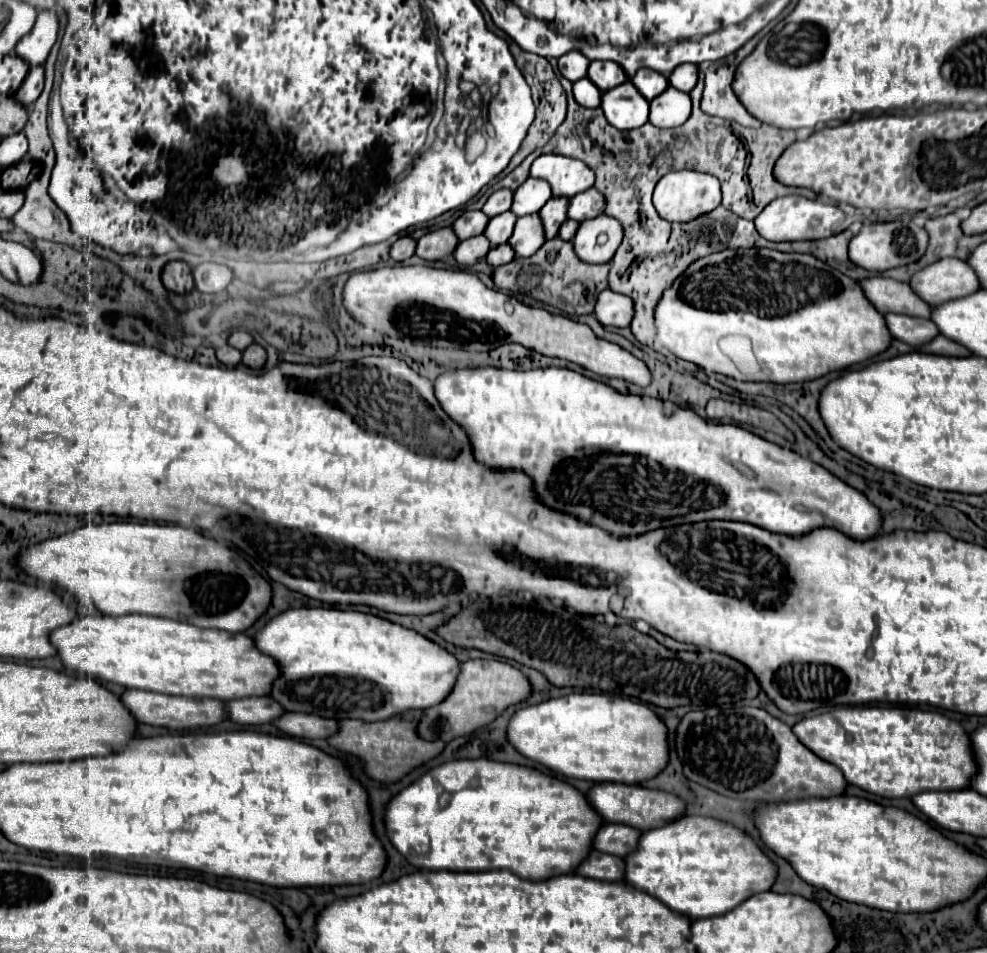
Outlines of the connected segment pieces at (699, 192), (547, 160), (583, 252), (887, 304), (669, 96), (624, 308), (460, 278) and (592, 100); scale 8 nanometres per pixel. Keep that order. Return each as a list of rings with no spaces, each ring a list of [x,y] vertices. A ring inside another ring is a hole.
[[[680,170],[680,172],[666,174],[656,184],[656,192],[654,192],[654,206],[658,214],[662,214],[666,222],[680,222],[680,224],[712,212],[720,204],[720,200],[722,200],[720,182],[710,174],[692,172],[692,170]]]
[[[542,154],[534,160],[530,176],[542,178],[552,186],[554,196],[576,196],[594,186],[596,174],[582,160],[560,156],[560,154]]]
[[[600,214],[592,220],[582,222],[572,242],[580,260],[588,264],[604,264],[612,260],[616,248],[622,242],[622,236],[622,224],[612,216]]]
[[[868,278],[862,280],[860,286],[864,288],[868,300],[876,306],[878,312],[888,314],[910,314],[918,318],[930,318],[934,306],[926,304],[908,282],[898,282],[892,278]]]
[[[668,86],[650,102],[650,124],[656,128],[678,128],[690,118],[690,110],[690,96]]]
[[[604,290],[598,296],[594,312],[602,326],[626,328],[630,326],[630,320],[634,318],[634,302],[630,302],[630,296],[624,296],[612,290]]]
[[[384,266],[370,272],[356,272],[344,286],[344,306],[362,326],[394,338],[412,338],[438,348],[462,348],[470,352],[488,352],[502,342],[516,342],[538,354],[580,364],[582,368],[606,378],[622,378],[638,386],[650,384],[650,372],[642,360],[634,358],[630,352],[612,342],[600,340],[586,324],[574,322],[566,316],[550,314],[544,308],[530,308],[514,296],[486,288],[476,274],[464,270],[438,270],[430,266]]]
[[[582,78],[582,80],[574,82],[574,98],[580,106],[598,108],[600,100],[602,100],[602,92],[588,78]]]

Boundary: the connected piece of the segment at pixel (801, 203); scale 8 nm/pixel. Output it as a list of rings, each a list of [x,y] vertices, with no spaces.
[[[784,196],[770,202],[754,220],[756,230],[762,238],[770,242],[796,242],[796,240],[822,240],[846,230],[852,222],[862,220],[862,216],[852,216],[844,220],[844,212],[836,206],[808,200],[802,196]]]

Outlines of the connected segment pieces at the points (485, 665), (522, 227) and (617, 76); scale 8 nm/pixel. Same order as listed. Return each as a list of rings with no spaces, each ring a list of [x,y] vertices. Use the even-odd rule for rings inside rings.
[[[468,660],[460,664],[460,676],[452,694],[438,706],[424,710],[418,734],[426,740],[450,742],[458,736],[472,734],[474,730],[494,722],[508,706],[520,704],[532,694],[532,684],[524,674],[508,662],[500,660]],[[526,682],[526,688],[524,688]]]
[[[538,214],[518,218],[514,234],[508,240],[516,256],[532,256],[536,250],[540,250],[544,242],[546,242],[546,236],[542,232],[542,218]]]
[[[594,60],[594,62],[590,62],[588,78],[602,92],[606,92],[610,88],[616,88],[618,84],[624,84],[628,76],[626,76],[626,72],[622,72],[622,68],[616,62],[600,62],[600,60]]]

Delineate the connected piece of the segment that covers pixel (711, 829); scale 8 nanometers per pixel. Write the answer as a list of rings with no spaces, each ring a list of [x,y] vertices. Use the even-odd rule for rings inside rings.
[[[682,816],[662,828],[644,832],[638,850],[626,858],[626,880],[638,890],[658,898],[668,908],[688,914],[692,920],[726,914],[754,894],[766,892],[778,878],[778,866],[764,854],[764,850],[730,822],[708,816]]]

